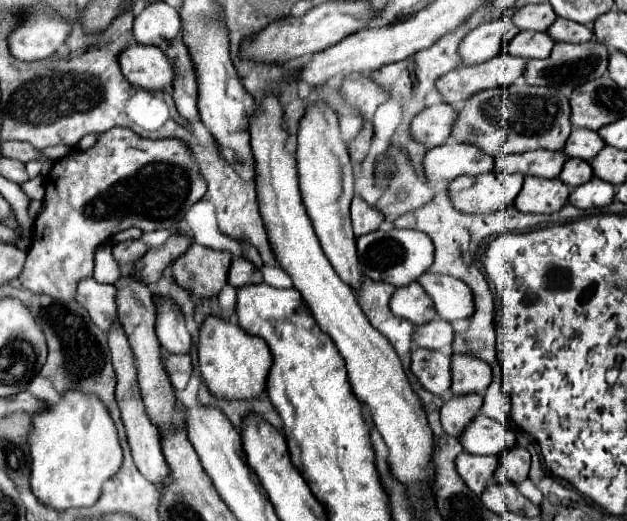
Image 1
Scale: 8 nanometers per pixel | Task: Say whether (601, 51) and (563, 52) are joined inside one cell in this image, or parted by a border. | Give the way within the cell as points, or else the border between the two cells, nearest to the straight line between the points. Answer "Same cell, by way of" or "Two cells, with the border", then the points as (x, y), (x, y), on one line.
Same cell, by way of (582, 52)

